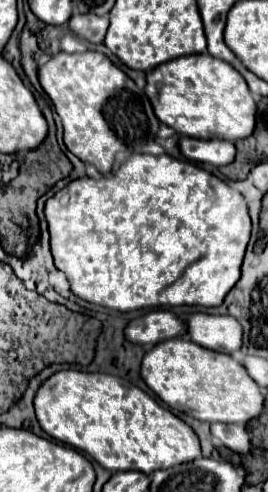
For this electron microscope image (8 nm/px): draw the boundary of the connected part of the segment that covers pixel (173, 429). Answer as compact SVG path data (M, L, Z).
M76 369L54 373L34 397L36 417L40 427L54 439L88 453L104 469L110 471L142 471L146 475L158 469L170 469L178 463L194 461L200 455L200 441L190 425L178 419L172 411L158 405L150 395L126 379L106 373L84 373Z

